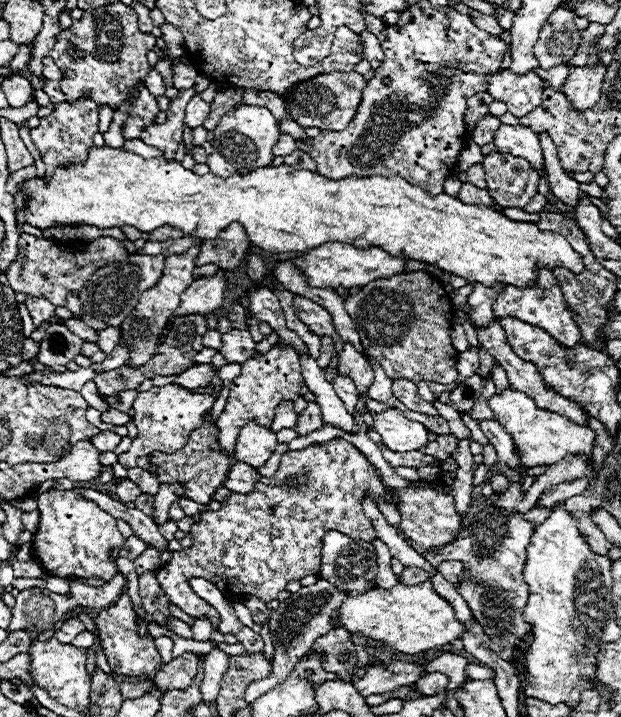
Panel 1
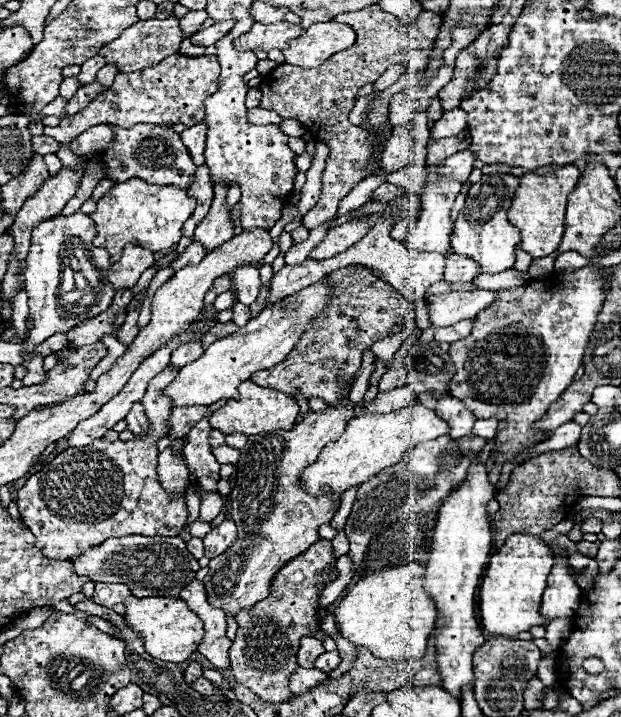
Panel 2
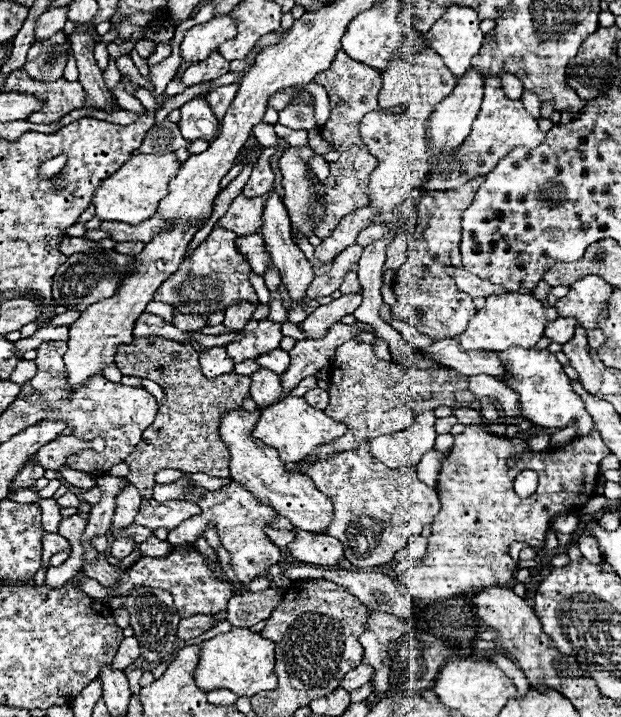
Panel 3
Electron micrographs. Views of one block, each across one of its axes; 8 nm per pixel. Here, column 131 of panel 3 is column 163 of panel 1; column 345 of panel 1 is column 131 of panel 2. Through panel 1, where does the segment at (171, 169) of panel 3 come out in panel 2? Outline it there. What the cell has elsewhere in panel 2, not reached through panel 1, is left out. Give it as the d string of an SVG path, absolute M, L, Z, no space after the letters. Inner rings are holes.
M130 178L126 182L114 184L96 204L96 210L90 214L90 218L96 222L96 238L94 246L104 248L110 254L110 262L120 260L122 246L136 244L152 252L166 250L182 238L180 230L182 224L192 216L192 210L196 208L196 200L188 196L186 190L180 190L176 186L156 186L146 184L144 180Z

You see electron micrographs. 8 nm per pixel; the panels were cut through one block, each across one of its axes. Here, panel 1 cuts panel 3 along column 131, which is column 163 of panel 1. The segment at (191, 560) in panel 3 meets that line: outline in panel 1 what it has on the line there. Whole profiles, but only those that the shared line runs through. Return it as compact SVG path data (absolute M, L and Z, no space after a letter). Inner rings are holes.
M334 438L326 444L312 444L302 450L284 452L278 470L270 478L260 478L254 484L254 490L248 494L230 492L228 498L222 504L220 510L208 510L200 514L200 522L192 524L190 536L192 546L182 552L172 552L170 562L166 562L156 572L158 584L164 588L166 596L174 606L178 606L182 612L186 612L192 618L210 618L212 624L218 628L218 616L212 606L208 606L202 598L194 594L194 590L188 586L188 578L208 578L208 582L214 582L224 590L226 596L246 596L254 594L264 602L276 600L278 594L286 588L288 582L300 580L304 576L318 576L320 574L320 550L322 550L322 538L330 530L338 530L354 540L372 542L376 538L376 530L372 522L364 516L362 502L364 496L370 494L374 504L380 506L382 500L392 502L396 510L400 510L400 504L396 500L396 492L382 484L378 470L366 460L366 456L350 442L342 438Z

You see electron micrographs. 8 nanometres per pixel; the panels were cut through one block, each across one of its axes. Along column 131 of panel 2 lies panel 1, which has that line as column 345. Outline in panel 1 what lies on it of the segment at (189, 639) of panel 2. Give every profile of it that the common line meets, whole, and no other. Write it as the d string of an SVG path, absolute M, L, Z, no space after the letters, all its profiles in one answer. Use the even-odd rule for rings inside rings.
M430 580L420 586L398 584L394 590L374 588L360 596L348 596L342 602L342 612L334 626L340 624L350 632L362 632L370 640L384 640L390 648L404 654L418 654L452 644L466 632L466 626L456 620L450 602L432 588Z

